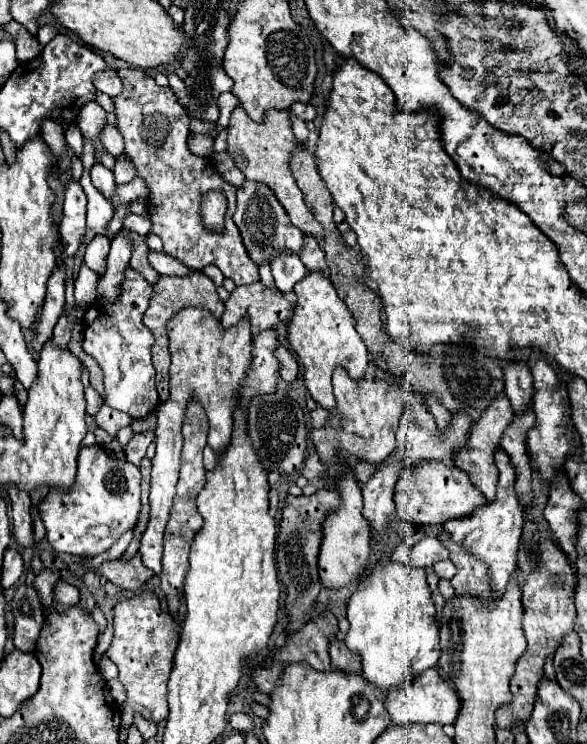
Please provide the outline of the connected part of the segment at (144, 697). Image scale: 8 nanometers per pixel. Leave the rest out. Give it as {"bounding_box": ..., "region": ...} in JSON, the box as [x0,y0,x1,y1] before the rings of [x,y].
{"bounding_box":[106,592,180,726],"region":[[[142,592],[132,598],[122,598],[114,606],[114,638],[106,656],[118,666],[118,680],[128,692],[128,702],[122,706],[122,724],[132,726],[132,716],[138,712],[148,720],[162,722],[168,716],[168,674],[172,670],[172,654],[180,626],[172,614],[162,612],[160,600],[152,592]]]}

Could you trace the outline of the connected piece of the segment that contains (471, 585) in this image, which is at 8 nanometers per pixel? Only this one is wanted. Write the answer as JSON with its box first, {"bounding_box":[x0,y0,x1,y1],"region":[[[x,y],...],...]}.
{"bounding_box":[438,530,488,600],"region":[[[440,530],[438,540],[450,550],[450,560],[454,562],[454,566],[458,570],[456,576],[450,580],[456,594],[458,596],[474,594],[474,596],[480,596],[482,600],[486,600],[488,598],[488,566],[480,558],[466,552],[464,546],[454,544],[450,540],[448,532]]]}

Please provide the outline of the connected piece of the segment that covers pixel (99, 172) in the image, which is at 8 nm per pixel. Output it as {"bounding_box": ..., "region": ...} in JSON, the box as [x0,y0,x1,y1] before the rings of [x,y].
{"bounding_box":[90,164,116,198],"region":[[[94,164],[90,168],[90,178],[92,178],[92,184],[104,194],[104,198],[110,198],[116,190],[116,182],[112,178],[112,170],[104,168],[102,164]]]}

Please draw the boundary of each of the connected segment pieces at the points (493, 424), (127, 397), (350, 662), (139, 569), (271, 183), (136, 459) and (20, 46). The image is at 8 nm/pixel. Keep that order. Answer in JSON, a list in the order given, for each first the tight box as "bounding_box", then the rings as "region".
[{"bounding_box":[452,394,514,500],"region":[[[498,394],[490,406],[484,410],[484,414],[480,416],[478,422],[474,422],[470,426],[470,436],[466,440],[466,446],[452,456],[452,462],[456,468],[460,470],[466,470],[472,484],[478,486],[478,490],[490,500],[492,494],[496,492],[496,478],[498,478],[498,470],[496,470],[496,464],[494,464],[494,450],[496,446],[500,446],[500,438],[508,426],[508,422],[512,422],[512,416],[514,416],[514,410],[510,406],[510,400],[506,398],[506,394]]]},{"bounding_box":[82,268,158,418],"region":[[[128,268],[124,284],[122,284],[122,296],[116,300],[116,304],[96,300],[94,306],[90,306],[86,310],[86,318],[84,318],[84,342],[82,342],[82,348],[102,368],[104,392],[106,392],[104,394],[104,404],[110,406],[110,408],[116,408],[120,412],[126,412],[132,418],[144,418],[150,412],[154,412],[156,406],[158,406],[158,392],[156,392],[156,386],[154,386],[156,372],[154,372],[152,354],[150,354],[150,346],[152,346],[154,338],[152,338],[152,332],[142,324],[142,314],[148,308],[150,296],[152,296],[152,284],[148,284],[138,272]]]},{"bounding_box":[328,638,362,674],"region":[[[334,638],[334,640],[330,642],[328,652],[330,652],[330,658],[332,658],[332,666],[334,666],[334,668],[340,668],[340,670],[344,670],[344,672],[362,674],[362,672],[360,672],[360,666],[362,666],[360,656],[354,654],[354,652],[344,644],[342,638]]]},{"bounding_box":[98,552,152,590],"region":[[[136,552],[130,560],[122,560],[122,558],[116,558],[116,560],[108,560],[108,562],[102,562],[98,572],[108,578],[114,586],[118,588],[124,588],[124,590],[140,590],[148,578],[152,578],[152,570],[148,570],[144,564],[142,564],[142,558],[140,558],[140,552]]]},{"bounding_box":[226,104,322,242],"region":[[[240,104],[232,110],[226,152],[232,156],[236,168],[246,176],[246,180],[254,180],[272,188],[278,202],[284,206],[290,222],[298,226],[304,234],[308,232],[322,242],[322,226],[316,222],[316,218],[304,204],[302,192],[296,186],[290,166],[288,166],[288,158],[292,156],[294,146],[296,146],[296,138],[292,134],[292,126],[290,126],[290,118],[286,110],[266,110],[262,122],[254,122],[252,118],[248,118],[248,114],[244,112]]]},{"bounding_box":[124,432,154,465],"region":[[[144,432],[144,434],[134,434],[132,440],[124,446],[124,452],[126,452],[126,460],[140,465],[140,460],[146,456],[146,448],[148,444],[154,440],[154,434],[152,432]]]},{"bounding_box":[2,20,42,62],"region":[[[10,20],[8,24],[2,26],[16,42],[16,52],[18,52],[18,60],[20,62],[28,62],[32,58],[38,56],[38,52],[42,52],[42,46],[38,44],[38,40],[20,24],[16,24],[16,20]]]}]

